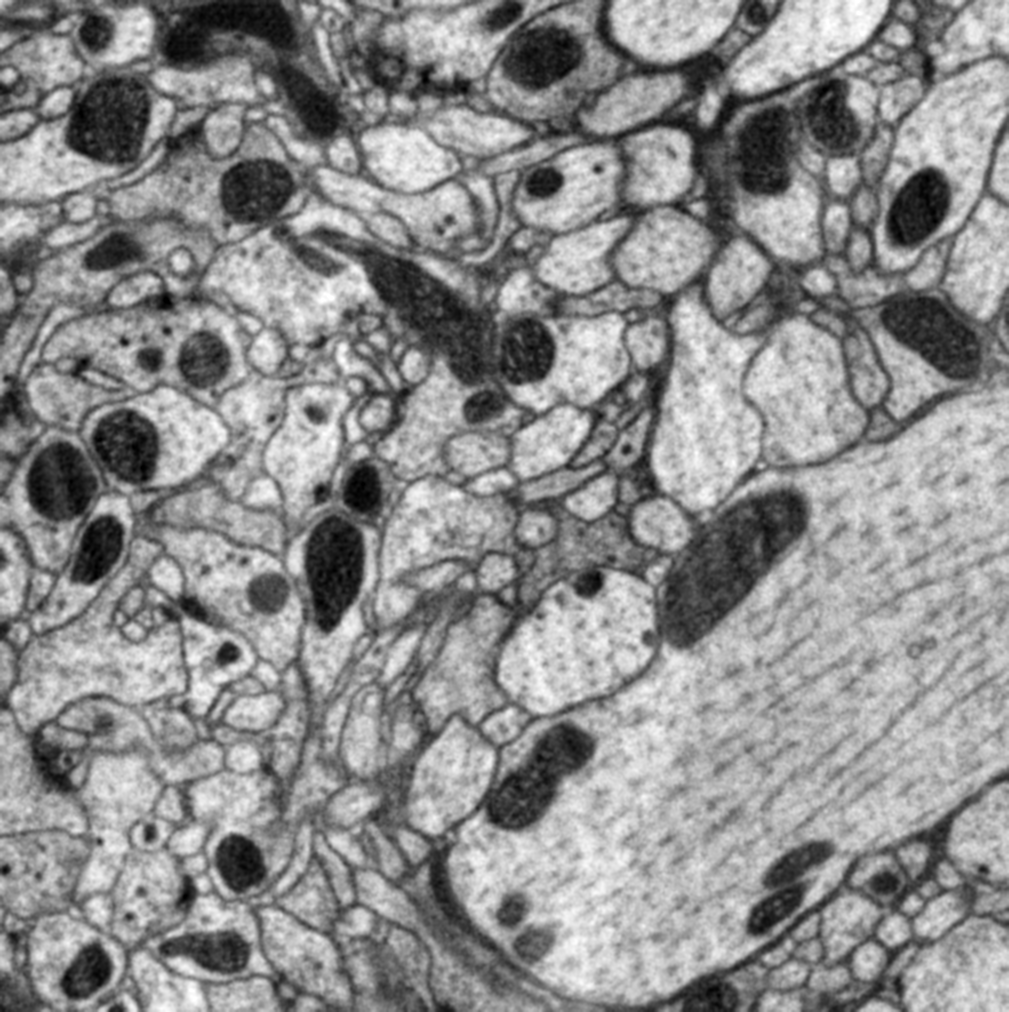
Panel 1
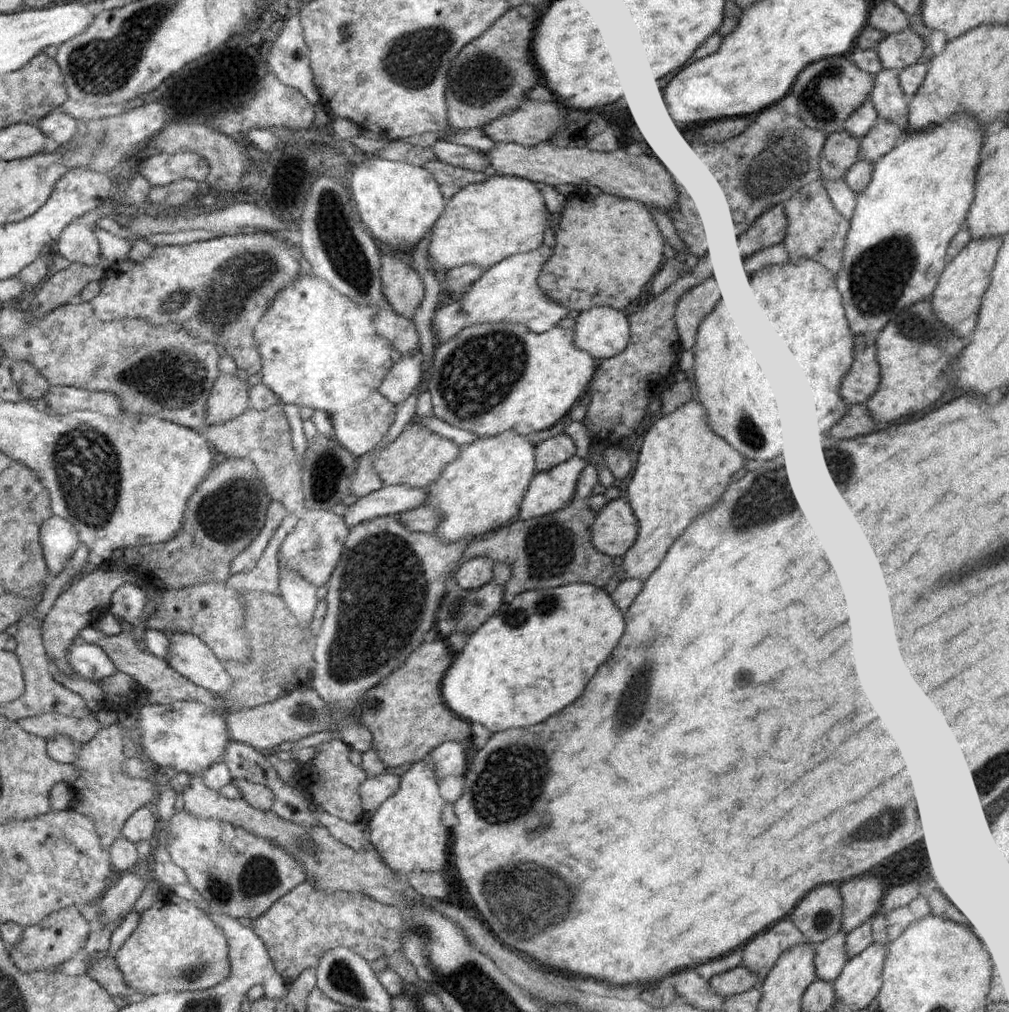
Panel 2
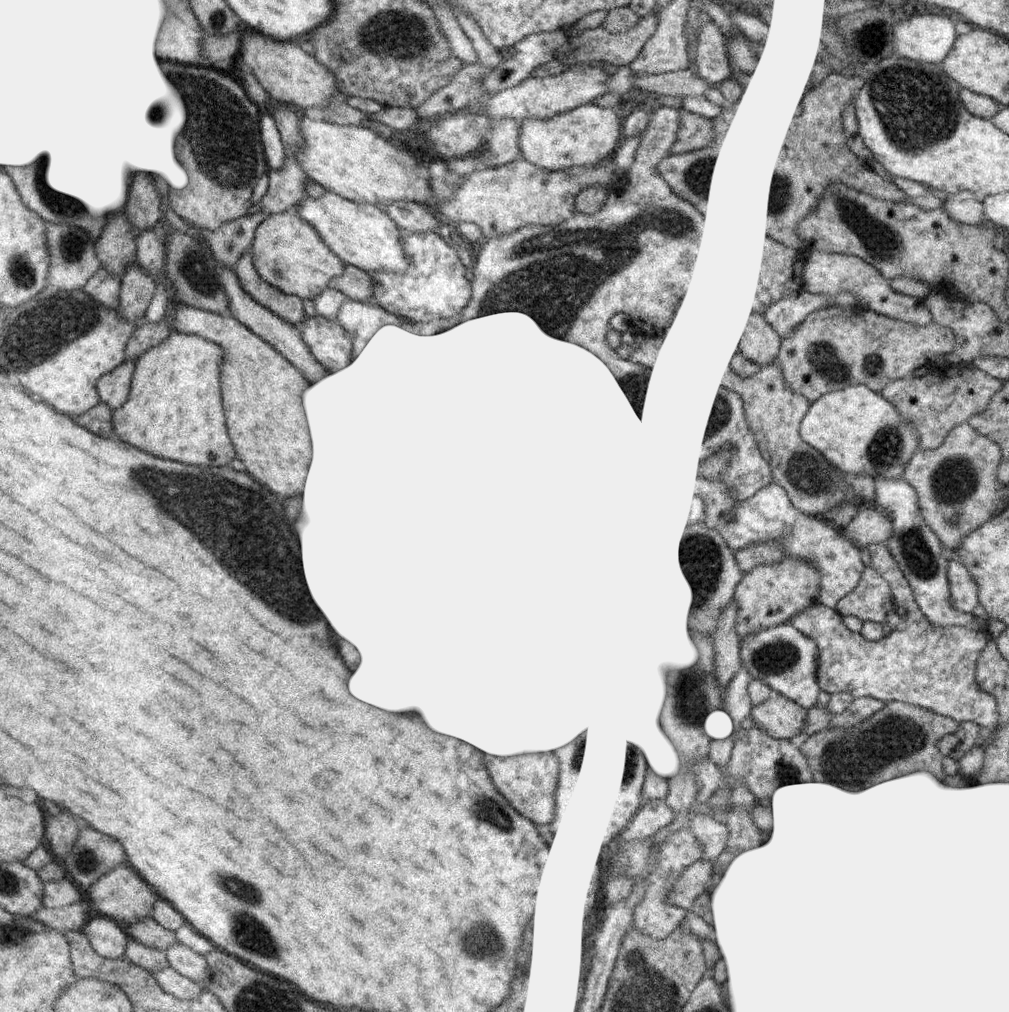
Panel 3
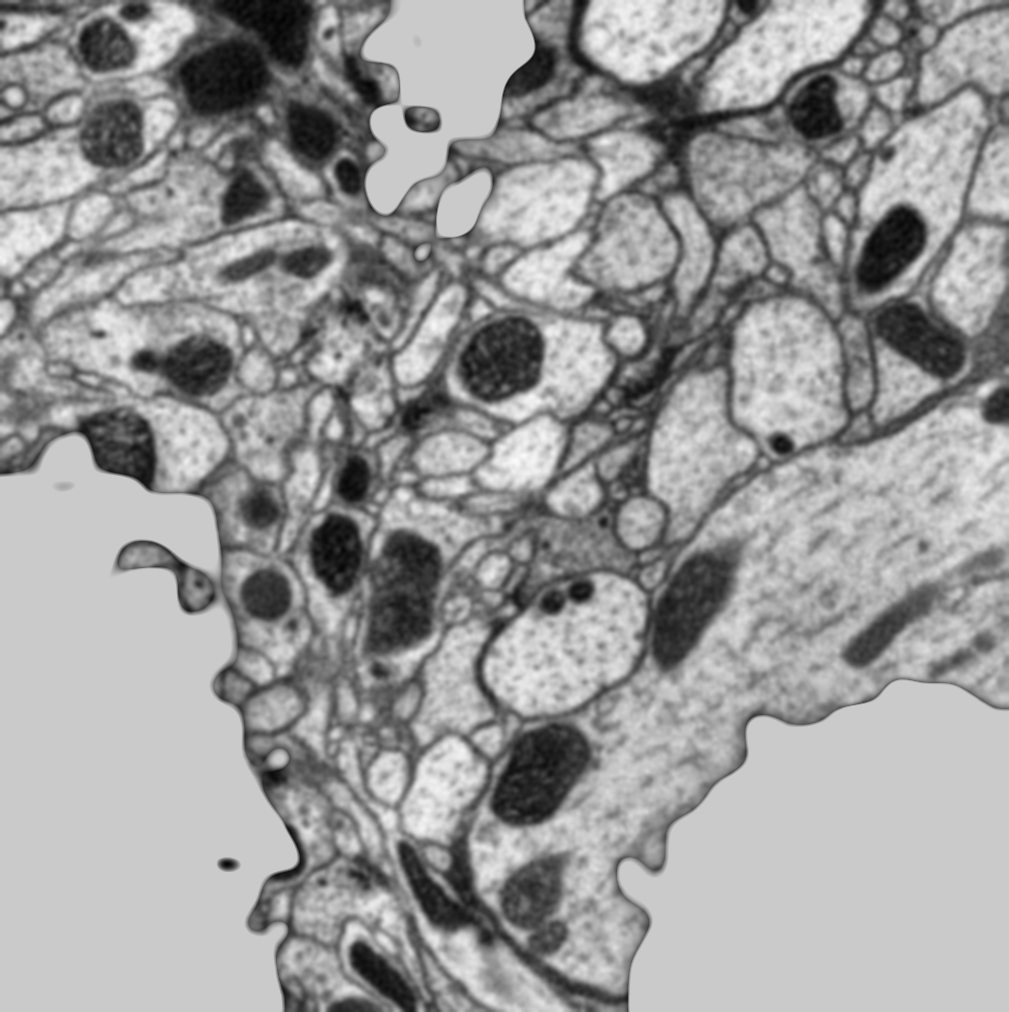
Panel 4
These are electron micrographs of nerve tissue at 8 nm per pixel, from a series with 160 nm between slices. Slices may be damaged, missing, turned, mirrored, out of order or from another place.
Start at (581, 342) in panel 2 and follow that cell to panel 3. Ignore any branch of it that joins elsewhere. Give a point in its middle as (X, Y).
(328, 343)

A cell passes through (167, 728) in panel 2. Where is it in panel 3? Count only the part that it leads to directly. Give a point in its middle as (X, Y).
(788, 663)

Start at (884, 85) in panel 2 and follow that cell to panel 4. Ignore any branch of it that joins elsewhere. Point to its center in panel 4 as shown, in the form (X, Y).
(879, 123)

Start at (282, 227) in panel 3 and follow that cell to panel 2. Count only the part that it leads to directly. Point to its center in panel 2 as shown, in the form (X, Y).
(609, 245)

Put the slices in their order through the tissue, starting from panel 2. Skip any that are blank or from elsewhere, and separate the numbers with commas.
2, 4, 1, 3

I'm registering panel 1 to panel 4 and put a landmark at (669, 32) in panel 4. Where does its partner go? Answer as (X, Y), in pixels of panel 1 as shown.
(669, 32)

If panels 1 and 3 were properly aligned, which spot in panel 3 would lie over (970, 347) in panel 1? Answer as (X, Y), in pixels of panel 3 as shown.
(28, 344)

